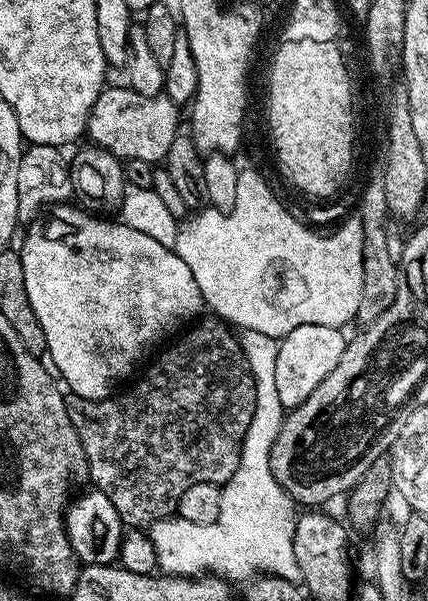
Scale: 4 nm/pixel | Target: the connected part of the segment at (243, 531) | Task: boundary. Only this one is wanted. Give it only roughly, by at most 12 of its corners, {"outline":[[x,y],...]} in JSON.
{"outline":[[241,331],[255,413],[219,517],[151,528],[166,575],[301,583],[272,473],[278,340]]}

